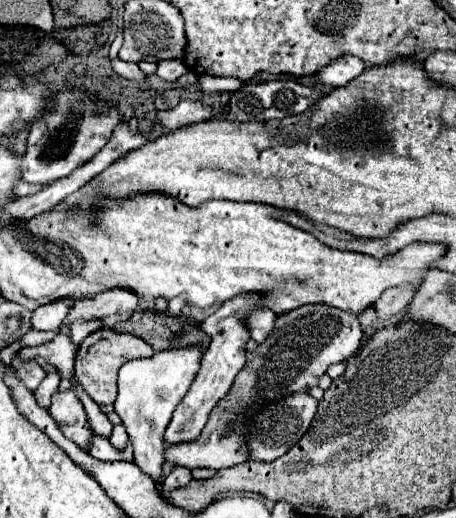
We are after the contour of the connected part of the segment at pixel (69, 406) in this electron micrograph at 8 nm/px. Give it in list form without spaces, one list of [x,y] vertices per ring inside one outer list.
[[[70,390],[56,392],[52,396],[52,406],[48,408],[48,412],[56,420],[58,428],[62,430],[62,434],[68,440],[72,440],[76,446],[80,446],[84,452],[90,450],[94,438],[100,438],[90,428],[90,422],[86,418],[84,406],[74,396],[74,392],[70,392]]]

